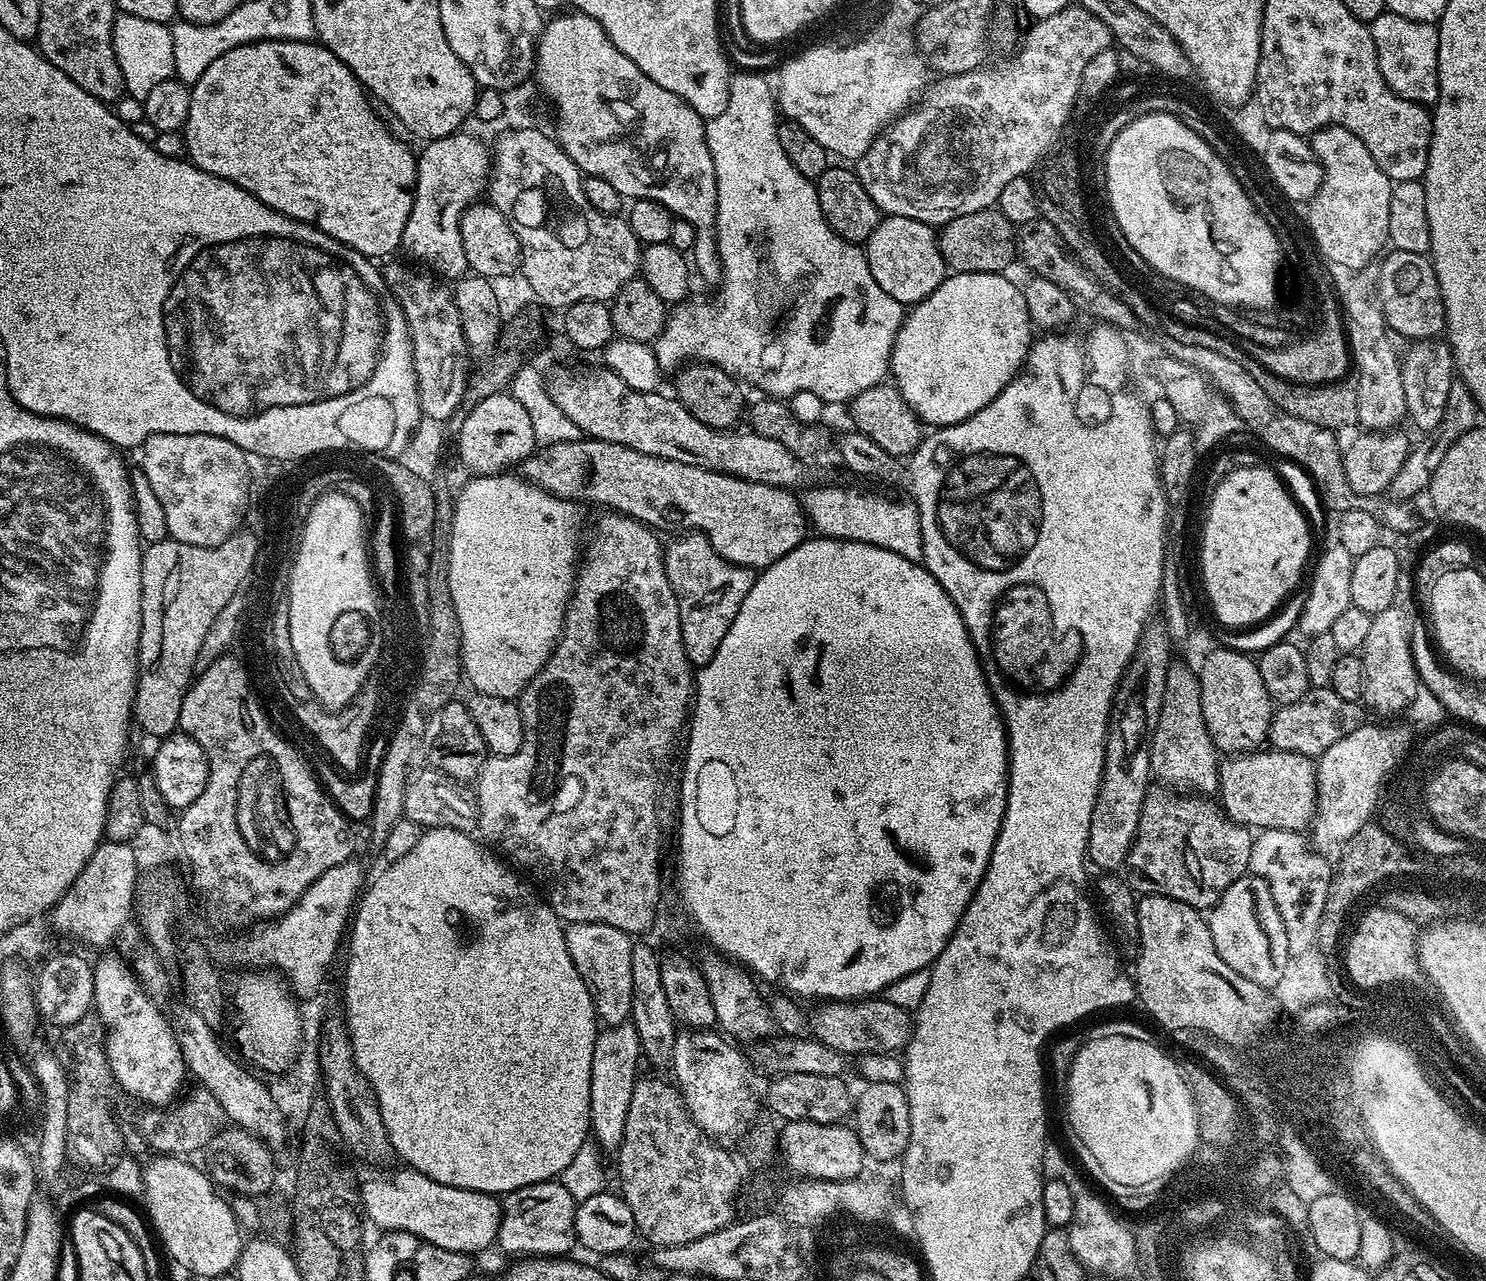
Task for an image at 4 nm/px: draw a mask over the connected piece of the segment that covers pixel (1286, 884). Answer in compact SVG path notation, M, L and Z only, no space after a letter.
M1266 828L1257 831L1253 835L1248 869L1251 875L1262 878L1268 884L1276 908L1285 921L1285 929L1295 930L1297 933L1303 931L1310 936L1318 930L1318 923L1321 922L1322 913L1326 908L1326 897L1329 893L1334 866L1325 855L1321 853L1318 855L1310 850L1304 838L1301 833L1288 830Z

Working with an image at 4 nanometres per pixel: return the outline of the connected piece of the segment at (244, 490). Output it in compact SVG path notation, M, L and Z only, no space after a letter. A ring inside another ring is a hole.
M158 434L151 435L150 438L144 440L144 443L140 448L140 454L142 454L142 464L140 464L140 470L146 474L146 478L149 479L150 486L153 487L154 494L158 497L158 502L162 505L162 510L165 511L168 535L171 539L186 542L187 545L216 546L224 542L226 538L232 536L233 532L237 531L241 527L240 522L241 520L243 522L243 520L247 517L251 505L250 492L252 496L252 470L250 465L248 466L247 460L249 459L247 453L244 453L240 447L235 446L234 442L230 442L229 439L218 438L217 435Z

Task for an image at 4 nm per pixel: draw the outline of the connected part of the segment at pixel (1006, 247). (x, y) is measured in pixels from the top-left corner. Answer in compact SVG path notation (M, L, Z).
M995 207L984 208L974 214L962 214L962 218L954 218L949 224L939 229L940 253L945 265L953 273L957 272L998 272L1003 273L1004 267L1016 256L1016 228Z

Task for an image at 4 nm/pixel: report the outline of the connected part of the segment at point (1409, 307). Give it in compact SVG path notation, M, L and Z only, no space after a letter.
M1392 250L1379 264L1379 292L1387 327L1393 333L1396 331L1398 335L1405 336L1408 342L1439 337L1445 331L1444 303L1431 259L1425 254Z

